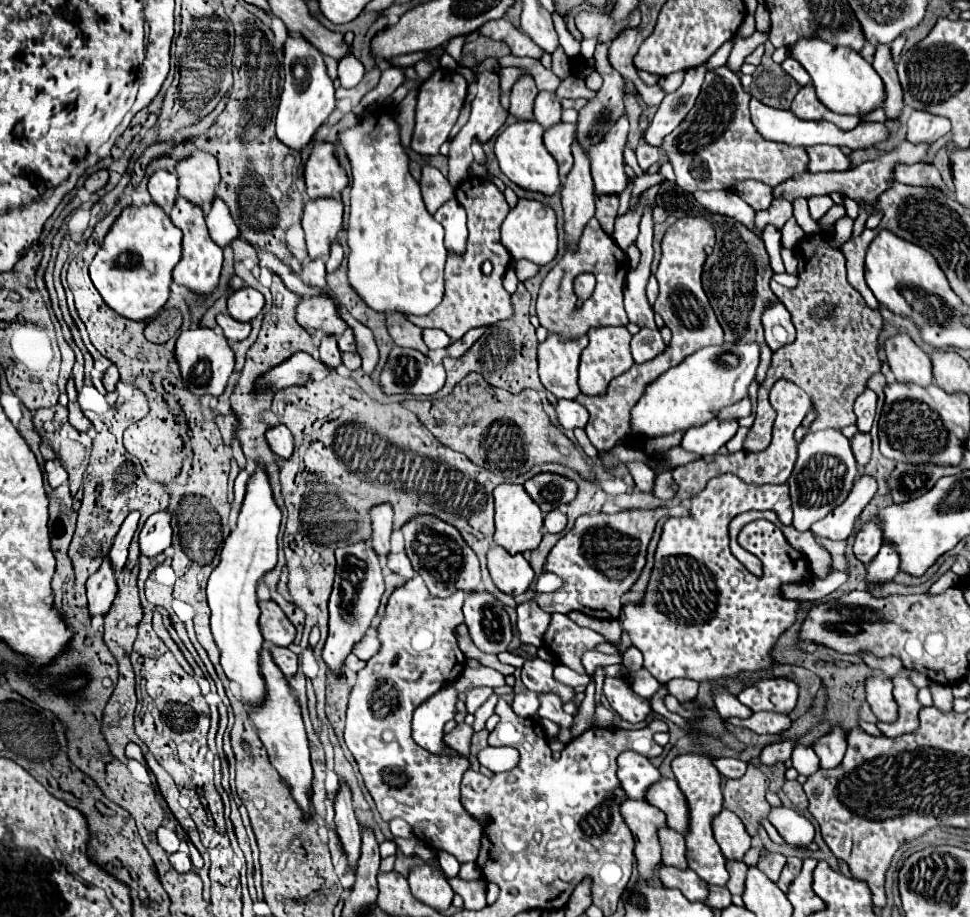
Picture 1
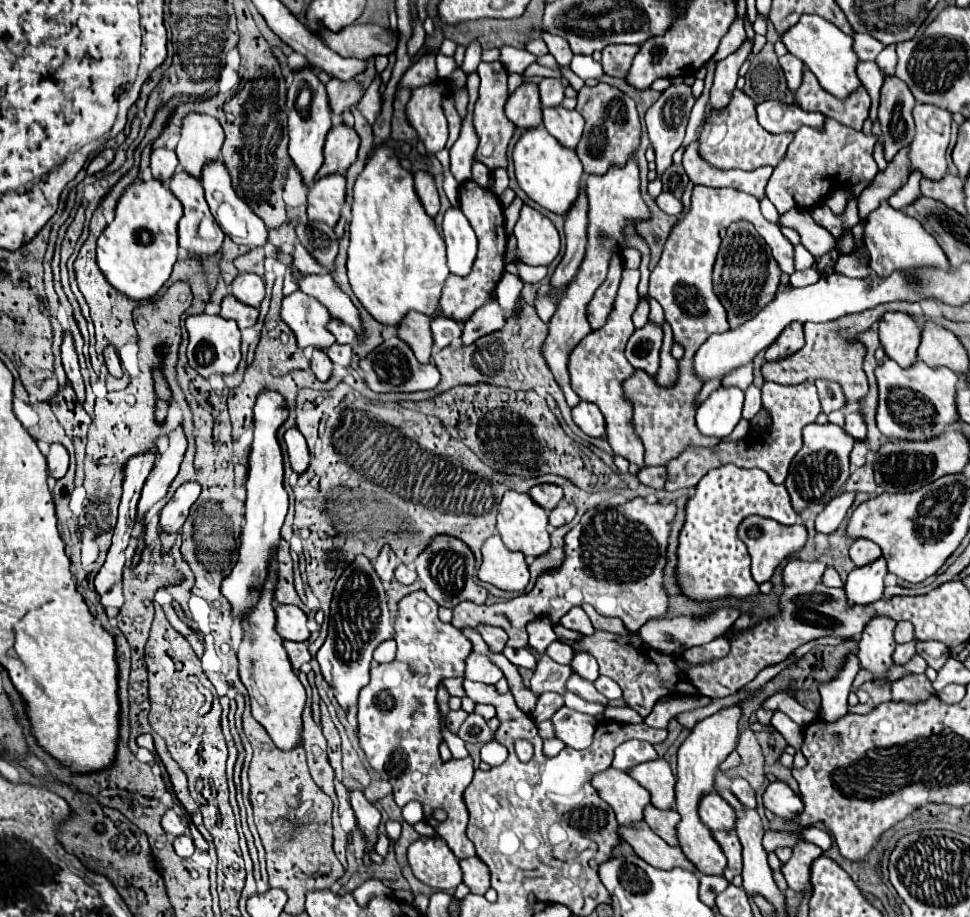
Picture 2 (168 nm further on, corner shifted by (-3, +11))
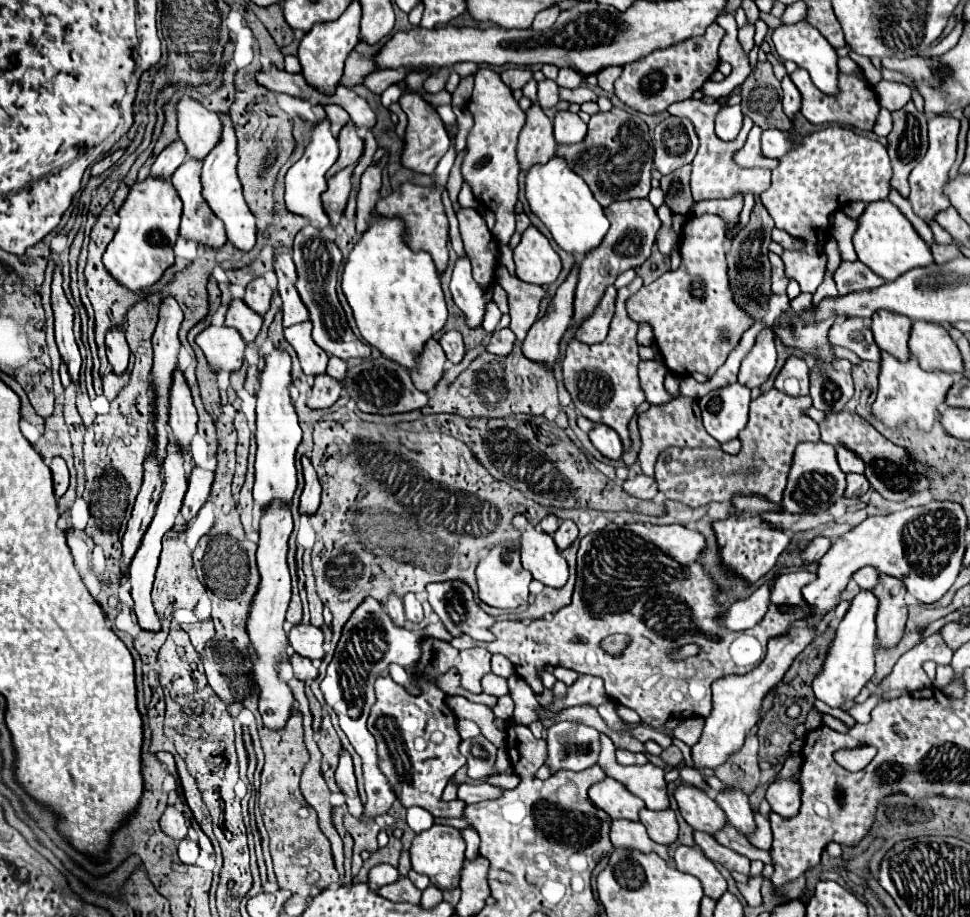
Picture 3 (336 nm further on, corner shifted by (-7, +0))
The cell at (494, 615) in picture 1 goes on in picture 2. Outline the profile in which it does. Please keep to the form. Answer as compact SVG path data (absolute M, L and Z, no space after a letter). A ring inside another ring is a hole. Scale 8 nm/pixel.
M478 626L478 632L480 632L480 636L484 638L484 642L488 644L488 648L490 648L492 652L500 654L500 652L504 650L508 636L506 636L506 632L504 632L502 628L494 628L494 626Z

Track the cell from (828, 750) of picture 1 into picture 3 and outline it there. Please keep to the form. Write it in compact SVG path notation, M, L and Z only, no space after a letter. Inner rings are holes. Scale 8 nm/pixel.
M860 591L852 603L844 619L836 629L836 639L830 645L828 657L824 661L822 671L812 681L812 689L816 699L830 707L842 707L846 703L846 695L858 695L860 689L874 675L874 645L876 645L876 611L878 597L872 591Z

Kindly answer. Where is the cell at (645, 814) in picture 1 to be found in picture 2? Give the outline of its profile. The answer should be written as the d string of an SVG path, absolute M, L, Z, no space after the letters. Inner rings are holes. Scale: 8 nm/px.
M616 768L596 774L592 786L598 790L600 798L612 806L620 824L642 820L642 810L650 804L650 794L636 780Z

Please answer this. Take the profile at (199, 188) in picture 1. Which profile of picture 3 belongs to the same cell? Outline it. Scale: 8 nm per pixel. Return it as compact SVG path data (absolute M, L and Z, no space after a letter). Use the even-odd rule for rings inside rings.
M186 95L178 103L178 135L188 149L188 157L202 161L218 145L222 123L216 113Z

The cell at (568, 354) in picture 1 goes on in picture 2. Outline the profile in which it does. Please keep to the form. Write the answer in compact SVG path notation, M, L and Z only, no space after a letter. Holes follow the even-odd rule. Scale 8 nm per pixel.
M636 160L628 162L622 170L608 170L604 176L588 176L586 178L586 194L588 194L588 246L586 246L586 258L580 264L580 270L576 278L570 282L564 298L558 302L556 312L548 324L548 338L544 346L544 358L554 368L554 374L566 394L566 402L570 408L574 408L580 398L574 394L566 370L566 362L570 356L570 350L586 336L590 334L590 324L586 320L586 306L592 300L596 288L604 282L608 274L608 264L616 252L622 254L626 244L626 226L638 224L640 220L650 220L650 210L642 200L640 194L640 178L638 178L638 164Z

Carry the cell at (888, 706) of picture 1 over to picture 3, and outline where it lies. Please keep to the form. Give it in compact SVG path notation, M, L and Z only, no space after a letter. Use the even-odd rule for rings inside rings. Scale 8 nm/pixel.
M880 573L880 583L874 587L874 593L878 597L878 613L876 613L876 647L878 649L890 649L898 645L898 641L904 635L904 625L906 625L906 603L904 595L906 589L902 581L882 575Z

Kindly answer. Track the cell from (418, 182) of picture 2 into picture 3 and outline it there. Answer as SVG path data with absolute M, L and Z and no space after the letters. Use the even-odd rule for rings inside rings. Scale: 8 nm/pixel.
M450 147L448 153L445 153L434 170L436 176L433 176L434 187L432 189L406 182L398 188L398 191L394 191L392 195L388 195L386 199L382 199L382 201L376 203L378 213L388 215L388 217L398 215L398 217L402 217L406 221L408 245L412 249L426 249L432 255L432 259L434 259L434 263L436 263L436 267L438 267L440 273L446 269L446 263L448 263L448 249L446 249L446 241L448 241L448 219L444 215L444 205L440 201L440 193L446 188L455 158L454 149Z

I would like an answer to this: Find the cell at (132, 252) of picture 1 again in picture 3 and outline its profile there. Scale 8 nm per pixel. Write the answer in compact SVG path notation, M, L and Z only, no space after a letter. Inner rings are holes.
M148 177L132 185L118 215L120 227L102 255L104 267L118 283L126 285L126 289L144 291L156 285L164 271L174 265L174 243L182 221L182 201L170 181Z

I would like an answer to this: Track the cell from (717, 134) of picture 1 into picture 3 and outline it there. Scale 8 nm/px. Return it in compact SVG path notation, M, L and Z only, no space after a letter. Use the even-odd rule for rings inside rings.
M758 125L752 127L744 147L740 151L734 153L734 163L738 167L750 169L750 167L764 167L764 169L776 169L778 167L778 159L766 159L762 157L762 149L760 149L760 137L762 137L762 129Z

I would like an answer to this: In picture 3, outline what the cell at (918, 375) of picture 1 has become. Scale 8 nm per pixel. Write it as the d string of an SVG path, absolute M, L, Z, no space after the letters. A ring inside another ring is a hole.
M878 311L874 313L870 327L874 333L874 341L882 351L894 355L898 361L910 359L908 339L910 339L912 321L906 321L906 317L896 313Z

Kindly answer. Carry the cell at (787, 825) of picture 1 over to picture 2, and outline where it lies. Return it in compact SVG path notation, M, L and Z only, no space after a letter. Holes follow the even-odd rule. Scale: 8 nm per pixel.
M774 780L768 784L762 802L768 810L772 810L776 816L780 818L794 818L802 812L802 800L792 792L792 788L782 782L782 780Z

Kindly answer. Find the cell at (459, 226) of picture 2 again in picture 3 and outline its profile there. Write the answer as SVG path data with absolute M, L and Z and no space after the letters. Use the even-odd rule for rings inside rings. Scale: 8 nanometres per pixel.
M468 255L458 257L450 281L450 293L454 297L454 303L464 311L466 323L470 327L476 327L482 323L484 307L492 299L494 286L487 288L478 287L478 283L472 279L472 263Z

